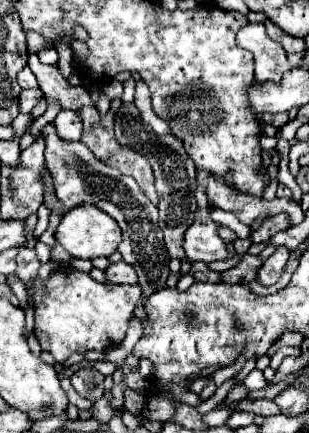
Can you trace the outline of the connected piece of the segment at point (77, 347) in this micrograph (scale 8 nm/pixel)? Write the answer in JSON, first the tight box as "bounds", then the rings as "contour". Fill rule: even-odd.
{"bounds":[16,248,138,362],"contour":[[[30,248],[18,252],[16,276],[28,286],[34,284],[36,302],[36,336],[42,350],[50,352],[56,362],[64,362],[74,352],[86,354],[88,350],[108,350],[126,338],[134,308],[138,304],[138,286],[112,286],[92,280],[84,272],[56,272],[46,282],[38,278],[40,262]]]}

